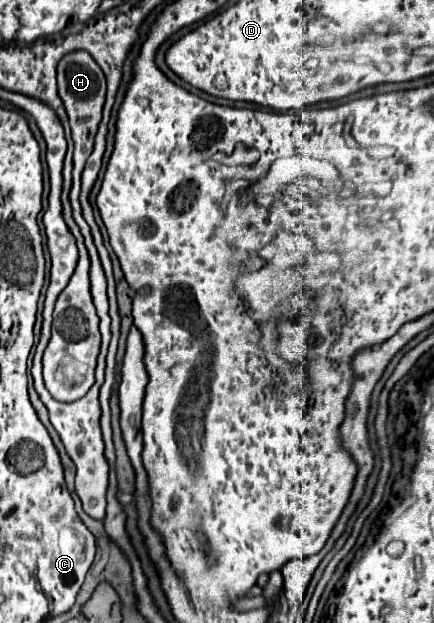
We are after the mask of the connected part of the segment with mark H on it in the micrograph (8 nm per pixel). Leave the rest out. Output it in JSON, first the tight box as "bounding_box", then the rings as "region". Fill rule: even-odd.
{"bounding_box":[58,52,106,202],"region":[[[70,52],[66,54],[60,64],[58,64],[58,94],[64,102],[64,108],[70,118],[70,128],[72,128],[72,140],[74,140],[74,172],[72,172],[72,192],[74,198],[72,202],[80,202],[80,178],[82,170],[86,166],[88,156],[92,154],[94,148],[94,136],[98,130],[98,124],[102,120],[102,108],[106,100],[106,78],[100,66],[88,58],[88,52]]]}

